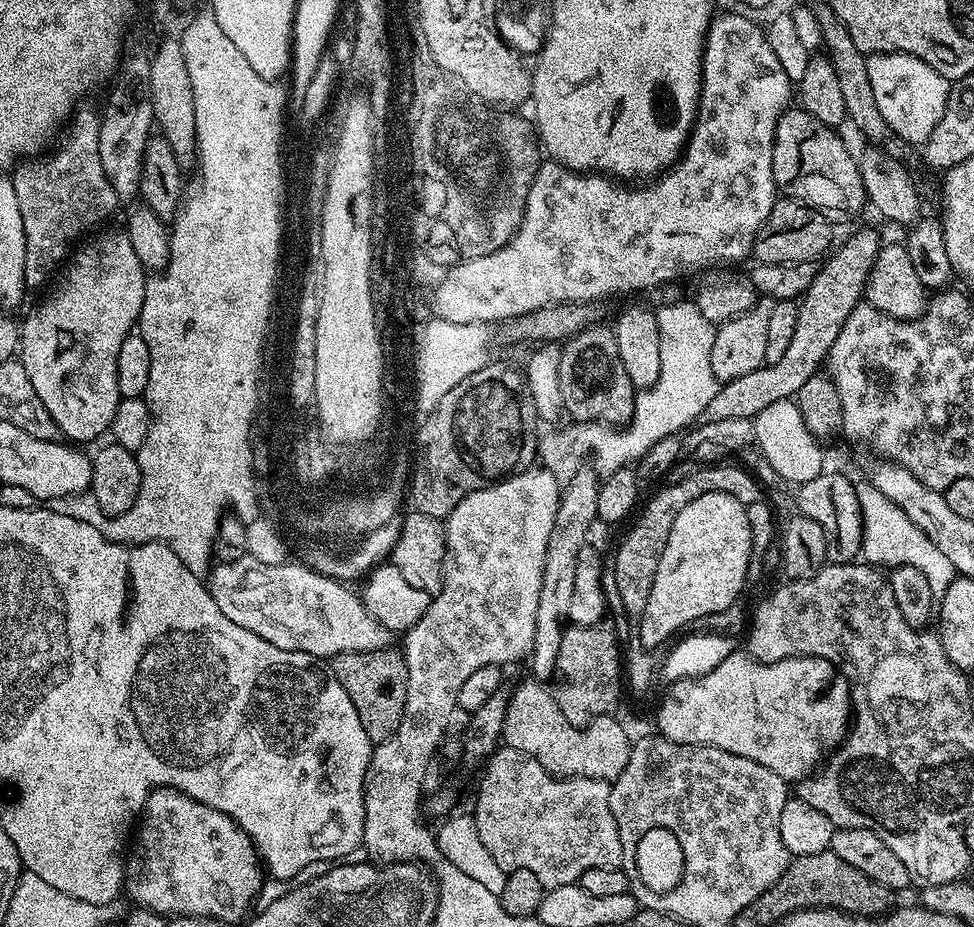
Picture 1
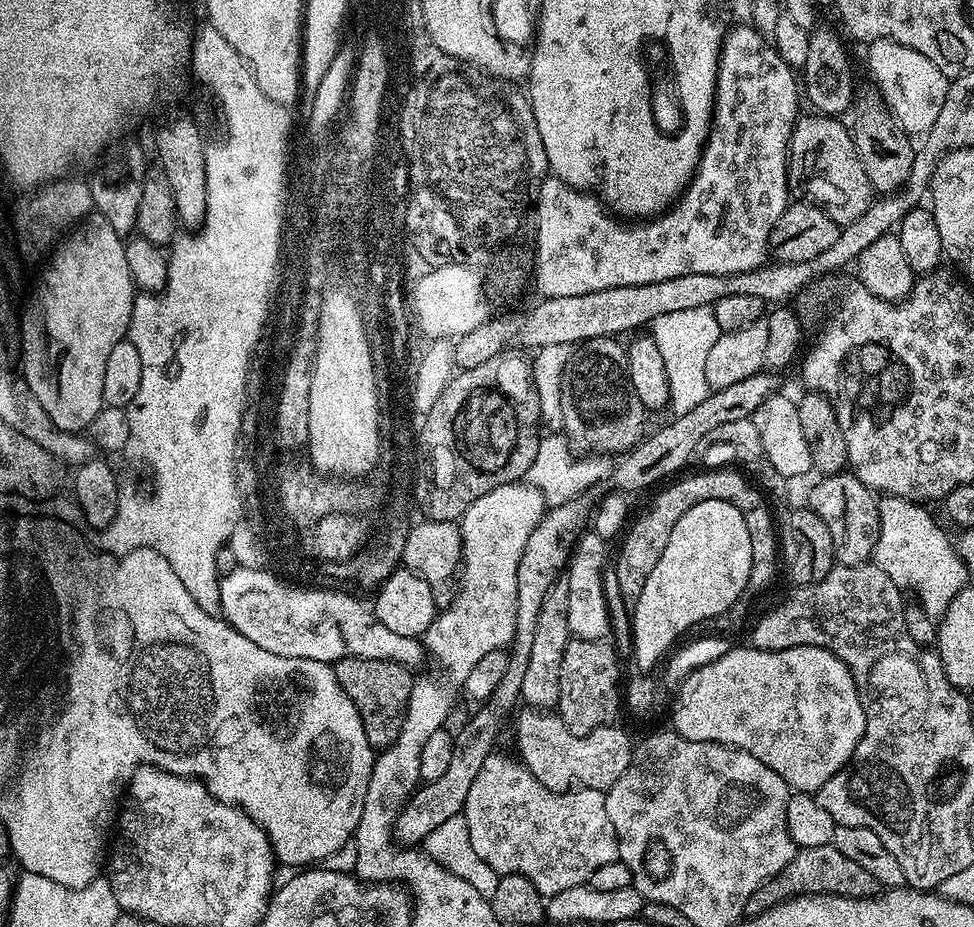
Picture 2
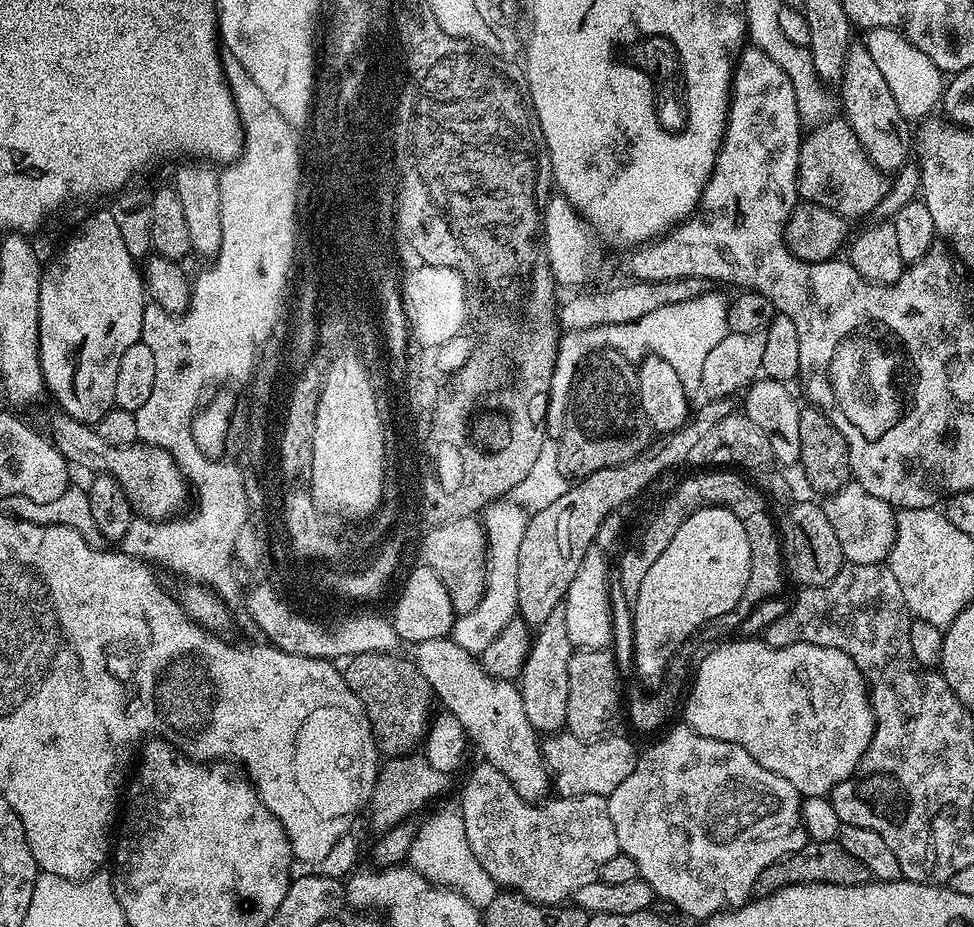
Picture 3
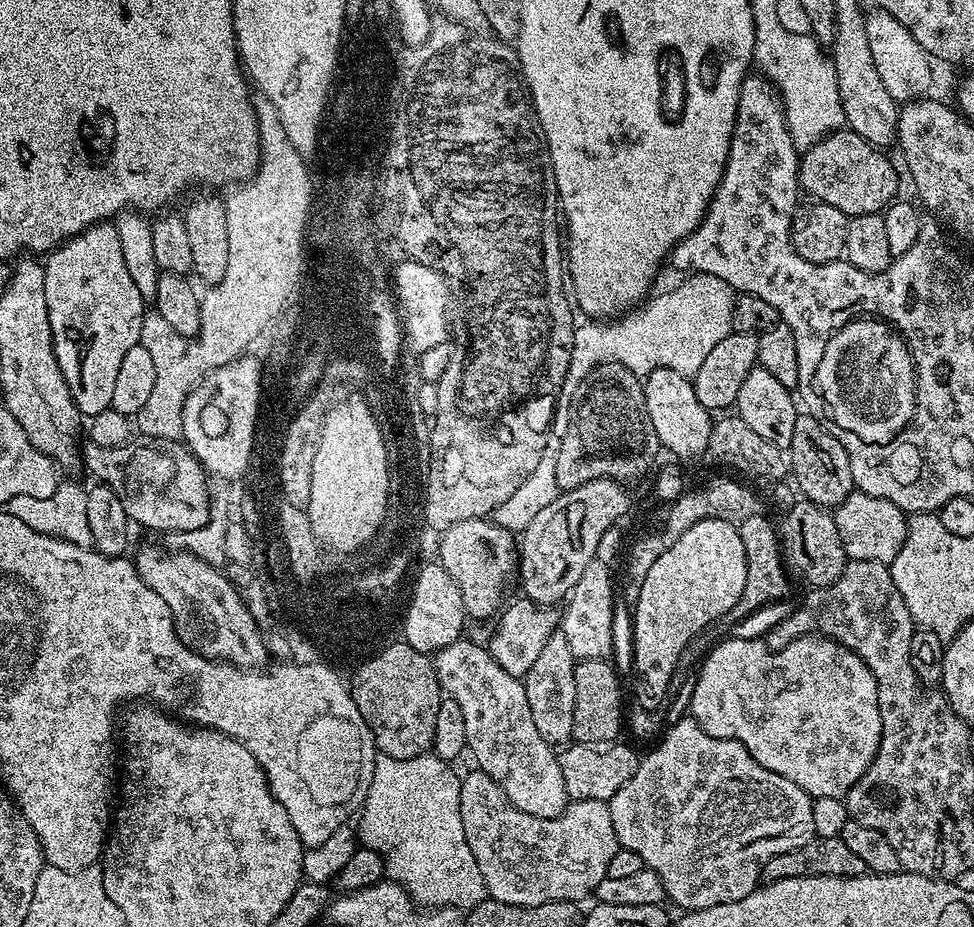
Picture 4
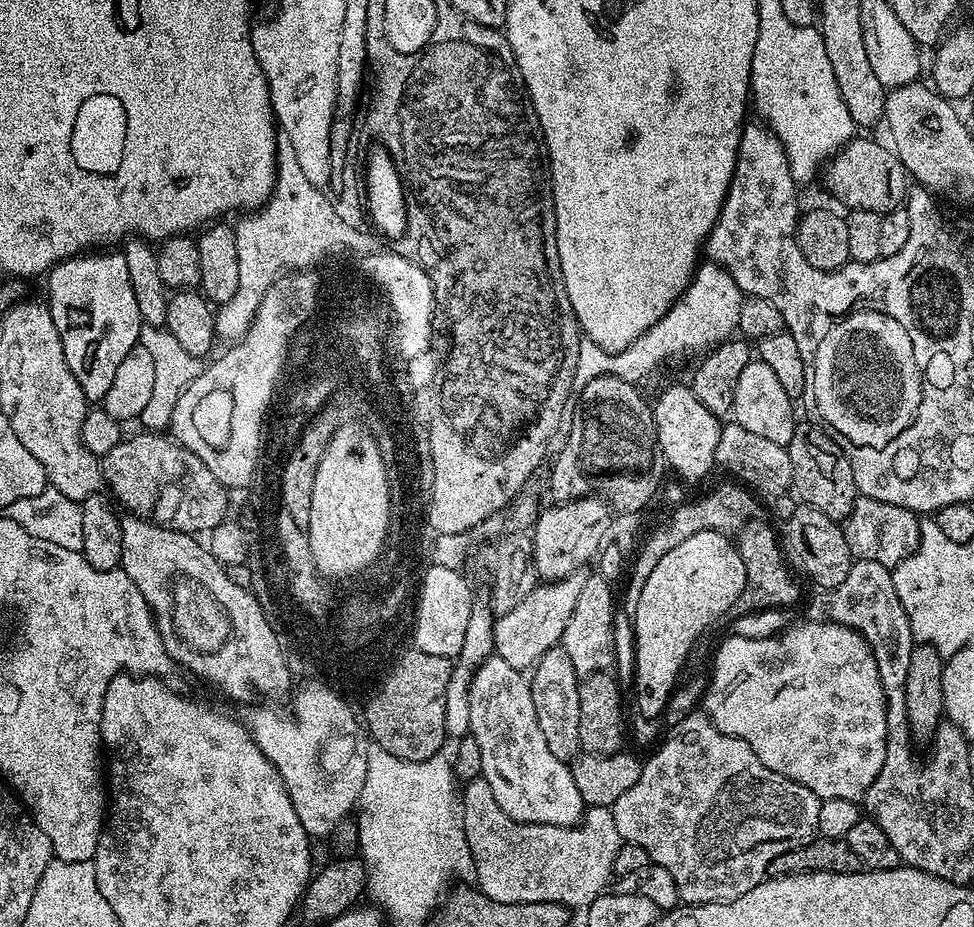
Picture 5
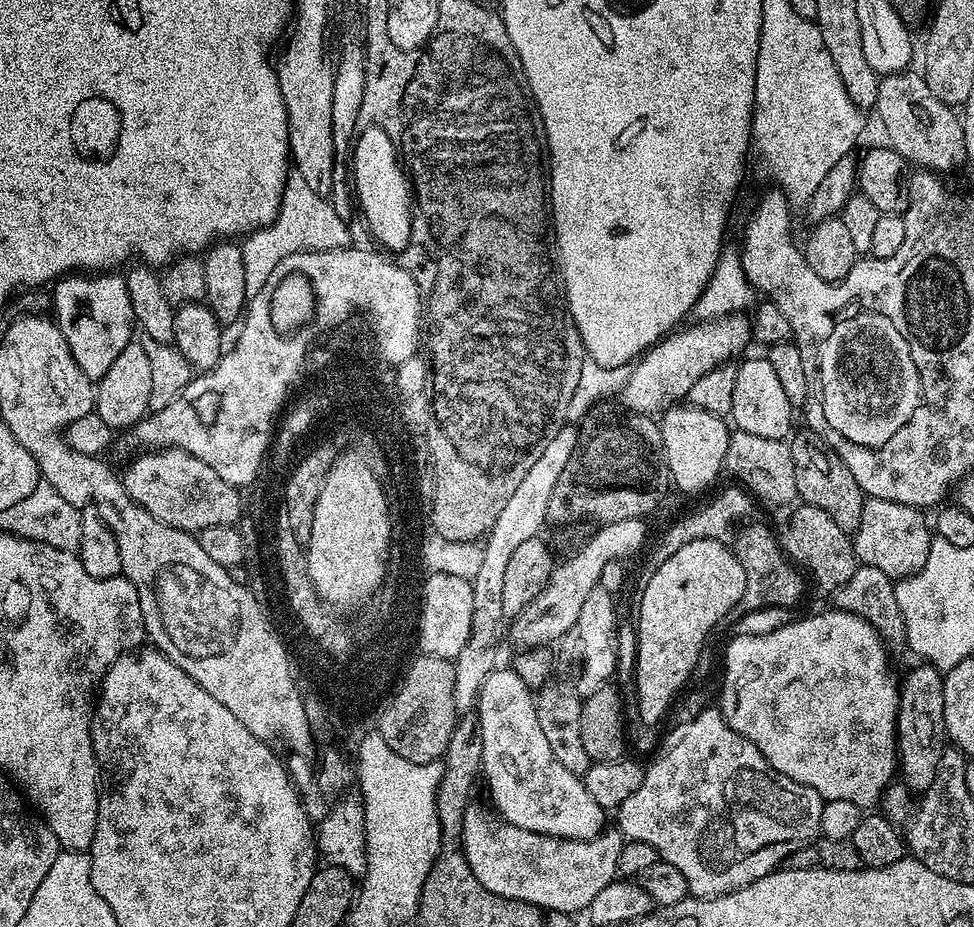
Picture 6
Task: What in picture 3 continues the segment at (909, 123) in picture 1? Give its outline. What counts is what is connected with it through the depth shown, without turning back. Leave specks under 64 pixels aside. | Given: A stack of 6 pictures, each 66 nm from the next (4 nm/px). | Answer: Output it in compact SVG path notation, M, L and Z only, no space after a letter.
M870 28L866 36L870 58L874 58L882 78L886 78L886 86L890 86L890 94L894 94L894 102L898 102L898 110L902 110L905 120L919 122L931 117L935 108L937 111L946 87L940 68L896 28Z

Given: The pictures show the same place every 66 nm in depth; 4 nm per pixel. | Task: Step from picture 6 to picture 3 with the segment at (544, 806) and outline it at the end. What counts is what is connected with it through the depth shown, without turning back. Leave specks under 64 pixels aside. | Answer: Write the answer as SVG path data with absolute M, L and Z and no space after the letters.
M450 638L418 642L411 652L411 659L426 678L433 697L462 722L467 739L476 743L484 755L481 757L510 778L510 786L518 790L523 800L543 801L550 792L550 777L538 733L530 726L530 718L526 718L519 687L513 681L491 676L473 653L462 650Z

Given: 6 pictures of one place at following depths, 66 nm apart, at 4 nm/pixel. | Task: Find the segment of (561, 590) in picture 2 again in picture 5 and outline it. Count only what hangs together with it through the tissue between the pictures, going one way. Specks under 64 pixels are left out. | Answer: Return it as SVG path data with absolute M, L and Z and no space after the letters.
M557 646L546 654L542 654L542 658L530 672L534 714L538 714L538 727L546 738L546 746L550 746L550 754L554 754L554 758L565 762L575 760L582 752L578 738L580 682L581 677L576 675L574 666L562 646Z

